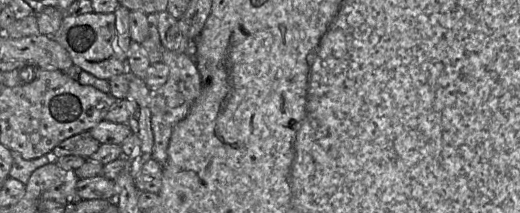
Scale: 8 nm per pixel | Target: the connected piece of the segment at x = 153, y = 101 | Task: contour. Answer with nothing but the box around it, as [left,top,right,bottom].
[149,48,202,165]

